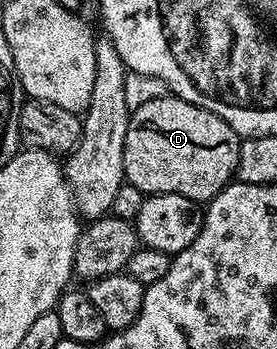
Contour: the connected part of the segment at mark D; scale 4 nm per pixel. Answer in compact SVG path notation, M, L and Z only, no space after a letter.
M168 94L161 97L157 101L148 101L146 105L141 105L141 109L132 111L131 120L129 121L129 129L125 133L125 169L123 177L126 182L137 185L137 189L141 189L144 196L163 195L163 194L180 194L181 197L192 199L198 205L206 204L217 193L221 193L228 183L232 182L235 174L235 166L237 165L237 157L239 156L239 144L241 137L233 128L221 117L217 117L217 113L209 113L209 109L201 109L197 105L193 105L184 99L178 99L176 95Z

